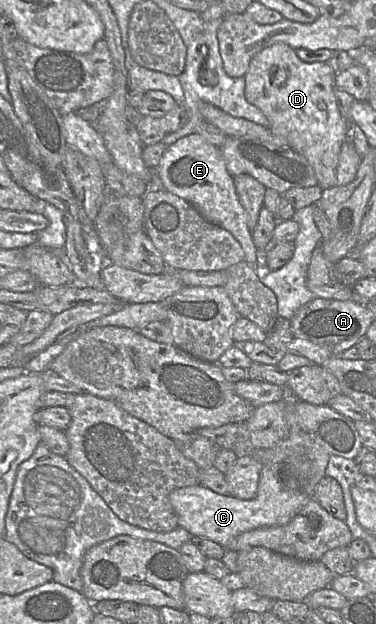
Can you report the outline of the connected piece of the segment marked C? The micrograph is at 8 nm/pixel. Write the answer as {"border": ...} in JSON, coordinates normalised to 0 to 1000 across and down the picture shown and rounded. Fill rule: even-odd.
{"border":[[[697,747],[684,792],[668,801],[588,793],[537,777],[471,782],[449,798],[476,845],[495,848],[513,861],[556,864],[601,880],[604,872],[644,854],[763,840],[830,795],[771,777],[734,753]]]}

